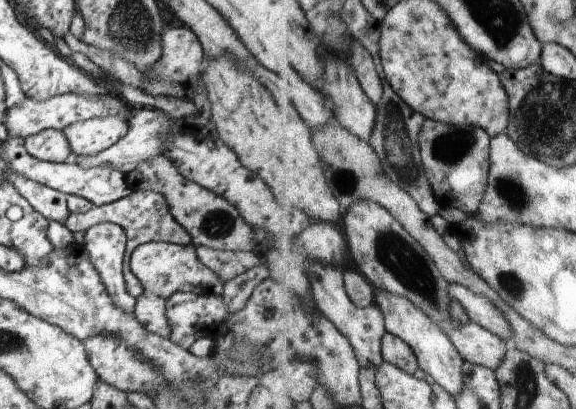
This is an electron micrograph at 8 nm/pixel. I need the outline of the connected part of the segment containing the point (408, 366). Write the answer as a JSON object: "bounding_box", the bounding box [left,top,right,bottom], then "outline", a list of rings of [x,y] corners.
{"bounding_box":[384,332,422,375],"outline":[[[390,332],[384,336],[385,359],[399,365],[408,373],[422,375],[421,359],[417,349],[397,333]]]}

